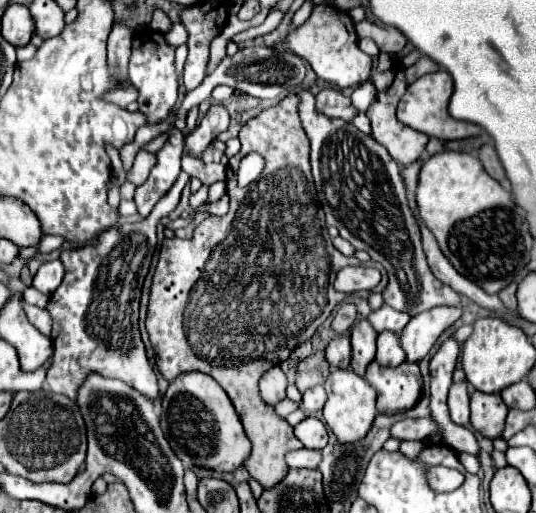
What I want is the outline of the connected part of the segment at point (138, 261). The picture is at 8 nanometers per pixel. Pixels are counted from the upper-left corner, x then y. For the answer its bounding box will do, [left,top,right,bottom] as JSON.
[47,172,189,400]

